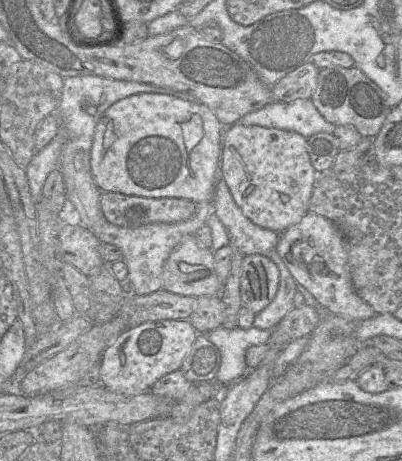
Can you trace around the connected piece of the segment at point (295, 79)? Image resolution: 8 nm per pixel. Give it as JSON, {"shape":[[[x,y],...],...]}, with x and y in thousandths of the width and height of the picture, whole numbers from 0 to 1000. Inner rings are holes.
{"shape":[[[774,132],[709,163],[674,187],[679,221],[721,223],[771,215],[781,202],[796,150]]]}

